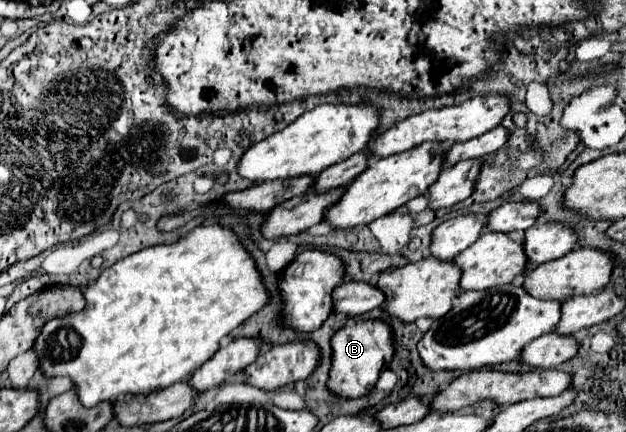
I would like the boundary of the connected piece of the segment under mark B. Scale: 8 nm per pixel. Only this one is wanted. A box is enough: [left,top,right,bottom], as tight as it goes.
[327,321,393,399]

